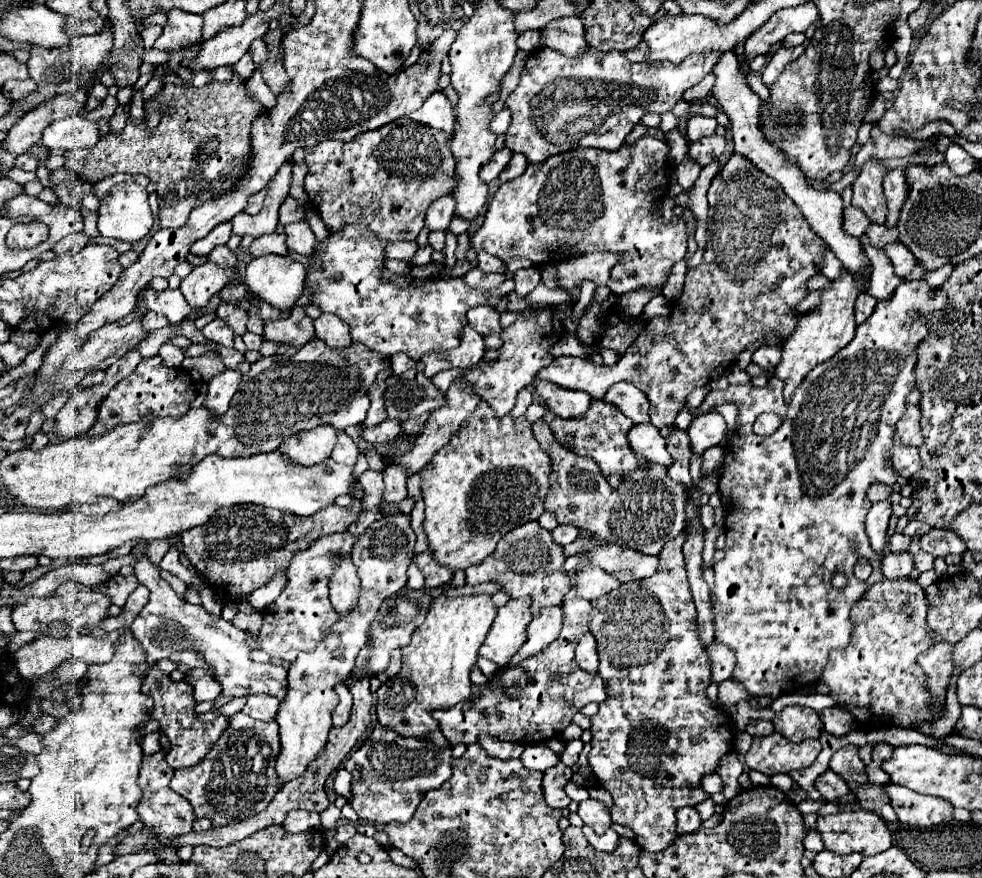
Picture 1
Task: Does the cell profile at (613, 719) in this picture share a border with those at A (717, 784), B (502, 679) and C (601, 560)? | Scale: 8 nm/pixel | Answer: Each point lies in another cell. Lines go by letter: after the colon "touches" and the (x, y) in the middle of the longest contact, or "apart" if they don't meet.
A: touches (701, 780)
B: touches (604, 687)
C: touches (647, 577)

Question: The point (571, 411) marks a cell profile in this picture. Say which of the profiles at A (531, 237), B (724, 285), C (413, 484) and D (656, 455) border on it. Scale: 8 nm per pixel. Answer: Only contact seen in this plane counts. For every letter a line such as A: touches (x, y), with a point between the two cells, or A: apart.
A: apart
B: touches (565, 387)
C: apart
D: apart

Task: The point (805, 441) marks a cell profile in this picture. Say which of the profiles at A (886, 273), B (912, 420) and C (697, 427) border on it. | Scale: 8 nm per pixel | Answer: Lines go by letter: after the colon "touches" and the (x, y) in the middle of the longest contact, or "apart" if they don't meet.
A: touches (892, 292)
B: touches (900, 418)
C: touches (705, 413)

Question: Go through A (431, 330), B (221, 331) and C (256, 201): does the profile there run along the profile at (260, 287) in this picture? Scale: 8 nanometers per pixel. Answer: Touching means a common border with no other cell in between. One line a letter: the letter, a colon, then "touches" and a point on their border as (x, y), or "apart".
A: touches (305, 279)
B: apart
C: apart

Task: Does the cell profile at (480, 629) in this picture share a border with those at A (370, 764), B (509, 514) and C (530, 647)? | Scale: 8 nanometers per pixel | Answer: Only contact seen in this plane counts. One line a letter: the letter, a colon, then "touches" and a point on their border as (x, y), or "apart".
A: touches (402, 735)
B: apart
C: apart

